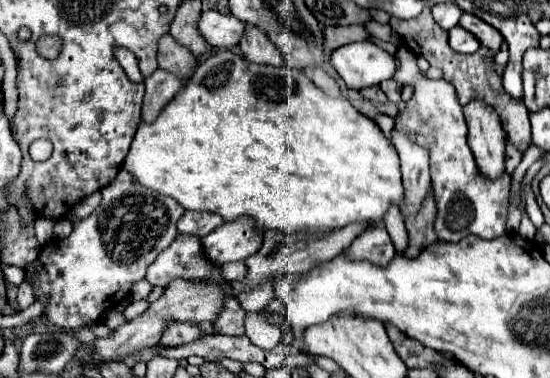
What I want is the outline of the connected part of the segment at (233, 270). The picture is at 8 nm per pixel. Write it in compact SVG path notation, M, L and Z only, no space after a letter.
M244 261L230 262L222 265L222 275L224 275L228 281L243 281L244 275L246 275Z

